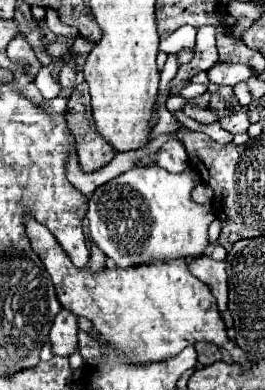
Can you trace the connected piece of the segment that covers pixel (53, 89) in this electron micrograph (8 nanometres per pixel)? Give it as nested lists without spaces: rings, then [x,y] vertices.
[[[42,68],[42,70],[36,74],[34,84],[38,86],[38,90],[42,92],[42,96],[44,96],[46,100],[56,98],[56,96],[58,96],[58,92],[60,92],[60,84],[52,78],[52,74],[50,74],[50,70],[48,70],[48,68]]]

